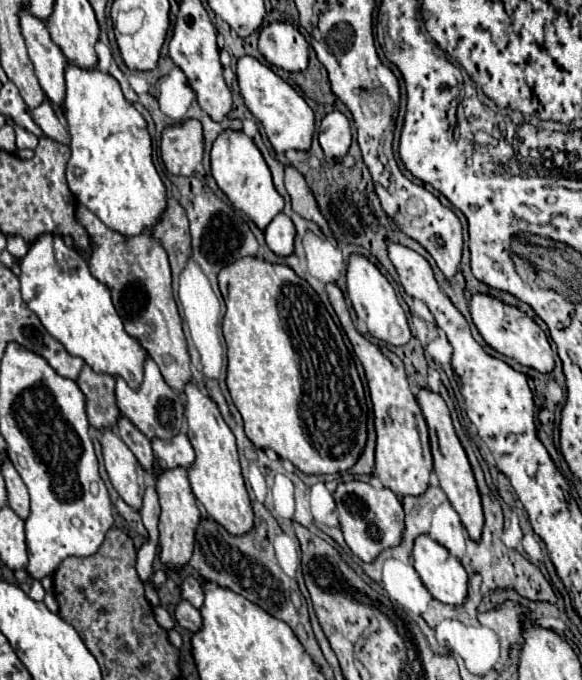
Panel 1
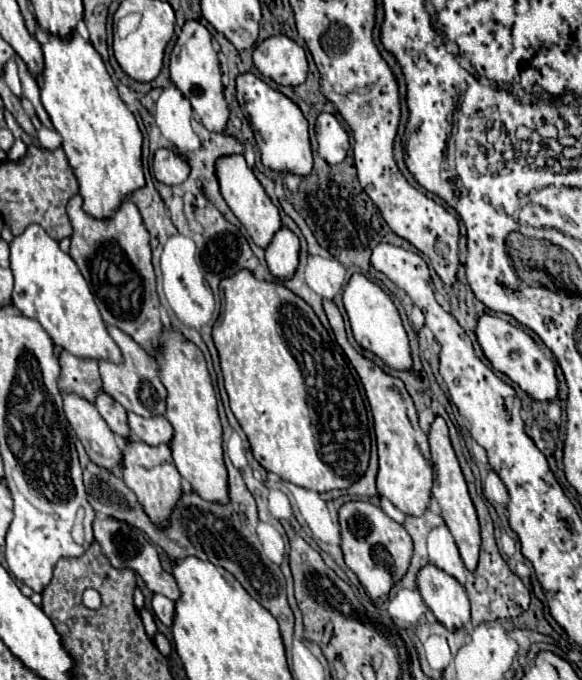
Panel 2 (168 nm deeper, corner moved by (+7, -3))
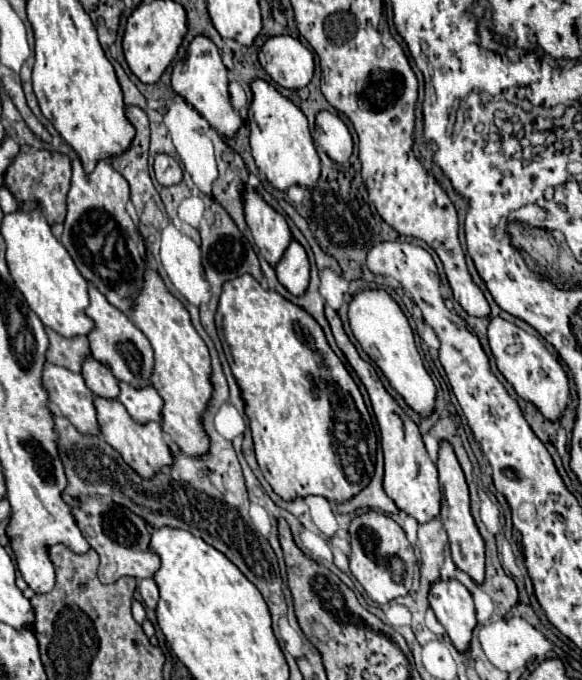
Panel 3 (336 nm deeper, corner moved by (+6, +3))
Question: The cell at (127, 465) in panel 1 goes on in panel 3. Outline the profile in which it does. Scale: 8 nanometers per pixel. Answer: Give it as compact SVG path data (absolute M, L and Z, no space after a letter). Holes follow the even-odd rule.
M45 364L43 372L45 388L53 406L83 434L97 436L101 432L97 422L97 410L93 404L93 392L87 388L81 374L69 372L67 368Z

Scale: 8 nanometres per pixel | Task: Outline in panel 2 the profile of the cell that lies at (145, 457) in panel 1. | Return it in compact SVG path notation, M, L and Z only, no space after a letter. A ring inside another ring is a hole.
M100 390L94 406L98 408L100 416L106 420L106 424L110 426L110 430L114 434L118 434L124 440L130 438L130 430L128 430L128 422L126 422L126 410L124 410L124 406L120 406L120 402L116 402L110 394Z

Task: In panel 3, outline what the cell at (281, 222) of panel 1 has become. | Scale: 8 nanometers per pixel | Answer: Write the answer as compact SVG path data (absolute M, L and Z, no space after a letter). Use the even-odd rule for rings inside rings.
M293 238L287 246L285 254L275 266L279 282L295 296L303 294L309 284L309 260L305 254L305 248Z

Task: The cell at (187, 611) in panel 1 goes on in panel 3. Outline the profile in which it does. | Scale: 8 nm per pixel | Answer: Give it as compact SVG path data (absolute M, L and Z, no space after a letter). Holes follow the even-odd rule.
M149 578L141 580L141 582L139 582L139 592L141 592L141 596L143 596L145 606L151 608L151 610L155 610L157 604L159 604L159 588L157 588L155 580L149 580Z

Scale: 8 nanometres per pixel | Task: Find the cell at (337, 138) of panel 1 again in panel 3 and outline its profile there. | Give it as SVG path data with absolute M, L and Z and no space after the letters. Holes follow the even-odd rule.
M327 110L317 114L317 144L331 160L345 162L353 152L353 138L345 122Z

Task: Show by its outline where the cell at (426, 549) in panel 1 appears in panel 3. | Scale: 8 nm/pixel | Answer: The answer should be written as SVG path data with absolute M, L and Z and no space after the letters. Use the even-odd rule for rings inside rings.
M437 580L431 584L429 604L455 648L463 652L477 624L469 590L459 580Z

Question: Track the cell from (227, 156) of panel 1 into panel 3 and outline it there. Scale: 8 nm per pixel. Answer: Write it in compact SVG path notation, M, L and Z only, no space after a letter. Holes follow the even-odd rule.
M245 186L241 196L245 220L253 234L253 240L259 246L265 260L271 266L275 266L283 256L287 244L291 242L291 230L287 226L287 220L277 210L273 210L263 200L263 196L251 186Z

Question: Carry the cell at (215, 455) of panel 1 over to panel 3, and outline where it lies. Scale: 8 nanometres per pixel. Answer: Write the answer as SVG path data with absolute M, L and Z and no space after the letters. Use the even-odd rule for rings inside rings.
M147 268L145 272L145 288L129 318L147 336L155 350L155 370L151 382L163 398L163 432L167 432L179 450L191 458L207 454L209 436L203 428L203 414L213 396L209 350L193 328L185 306L167 292L163 280L153 268Z

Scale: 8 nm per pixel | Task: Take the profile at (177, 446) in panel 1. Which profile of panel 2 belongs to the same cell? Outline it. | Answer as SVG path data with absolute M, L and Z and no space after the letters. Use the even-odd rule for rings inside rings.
M128 414L128 426L130 426L130 436L150 446L170 444L172 440L172 424L166 420L166 416L140 418L138 414Z

